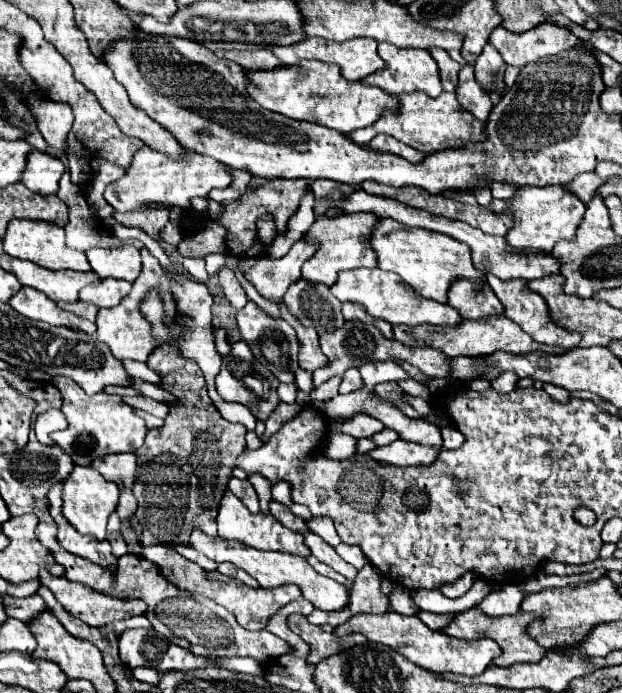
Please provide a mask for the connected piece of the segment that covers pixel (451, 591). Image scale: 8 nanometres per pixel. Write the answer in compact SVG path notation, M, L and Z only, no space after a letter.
M466 573L466 575L462 575L454 585L444 587L444 589L442 589L442 593L444 593L446 597L452 597L452 599L462 597L462 595L472 587L472 583L474 583L474 581L476 581L476 575L474 575L474 573Z

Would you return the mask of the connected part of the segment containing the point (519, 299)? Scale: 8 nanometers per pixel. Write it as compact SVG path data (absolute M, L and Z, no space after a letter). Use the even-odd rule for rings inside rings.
M488 275L486 281L492 287L492 291L496 293L496 297L500 299L500 303L504 305L504 317L516 321L516 325L520 325L528 335L532 335L532 339L536 339L540 343L546 343L546 345L560 345L562 349L578 347L580 335L578 333L566 333L564 329L554 325L548 319L548 307L544 303L544 299L538 293L530 291L526 287L526 281L518 281L518 279L516 281L500 281L498 277L492 277L492 275Z

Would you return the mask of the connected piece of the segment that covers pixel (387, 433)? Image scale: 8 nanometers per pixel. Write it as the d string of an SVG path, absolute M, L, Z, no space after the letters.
M384 428L381 432L374 434L371 437L371 439L378 446L385 446L399 439L399 436L394 430L389 428Z

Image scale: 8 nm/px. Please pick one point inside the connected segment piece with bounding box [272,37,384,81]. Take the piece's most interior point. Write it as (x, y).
(357, 58)

